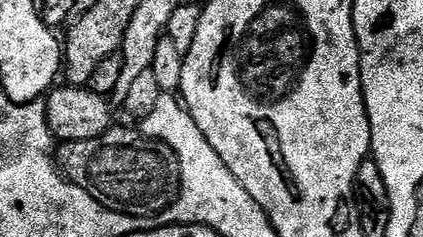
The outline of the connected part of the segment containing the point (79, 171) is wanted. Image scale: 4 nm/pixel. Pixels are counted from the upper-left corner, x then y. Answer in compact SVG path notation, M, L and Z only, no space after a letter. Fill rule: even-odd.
M112 126L107 132L100 134L100 138L71 144L63 143L57 149L56 163L66 179L80 186L80 190L92 194L92 198L96 198L100 206L129 216L157 217L177 199L181 186L181 162L173 149L158 140L153 140L152 137L146 137L142 131L134 128L132 130Z

